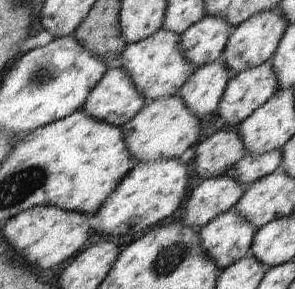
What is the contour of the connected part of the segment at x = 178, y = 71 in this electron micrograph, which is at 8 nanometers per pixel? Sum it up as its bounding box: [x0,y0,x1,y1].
[121,29,195,102]

